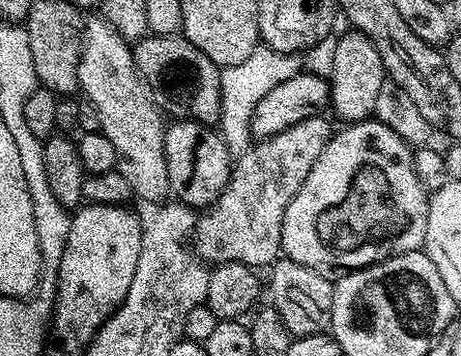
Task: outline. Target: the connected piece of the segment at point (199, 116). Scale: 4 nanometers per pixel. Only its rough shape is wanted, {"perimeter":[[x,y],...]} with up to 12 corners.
{"perimeter":[[146,35],[133,65],[166,117],[216,125],[221,69],[185,35]]}

